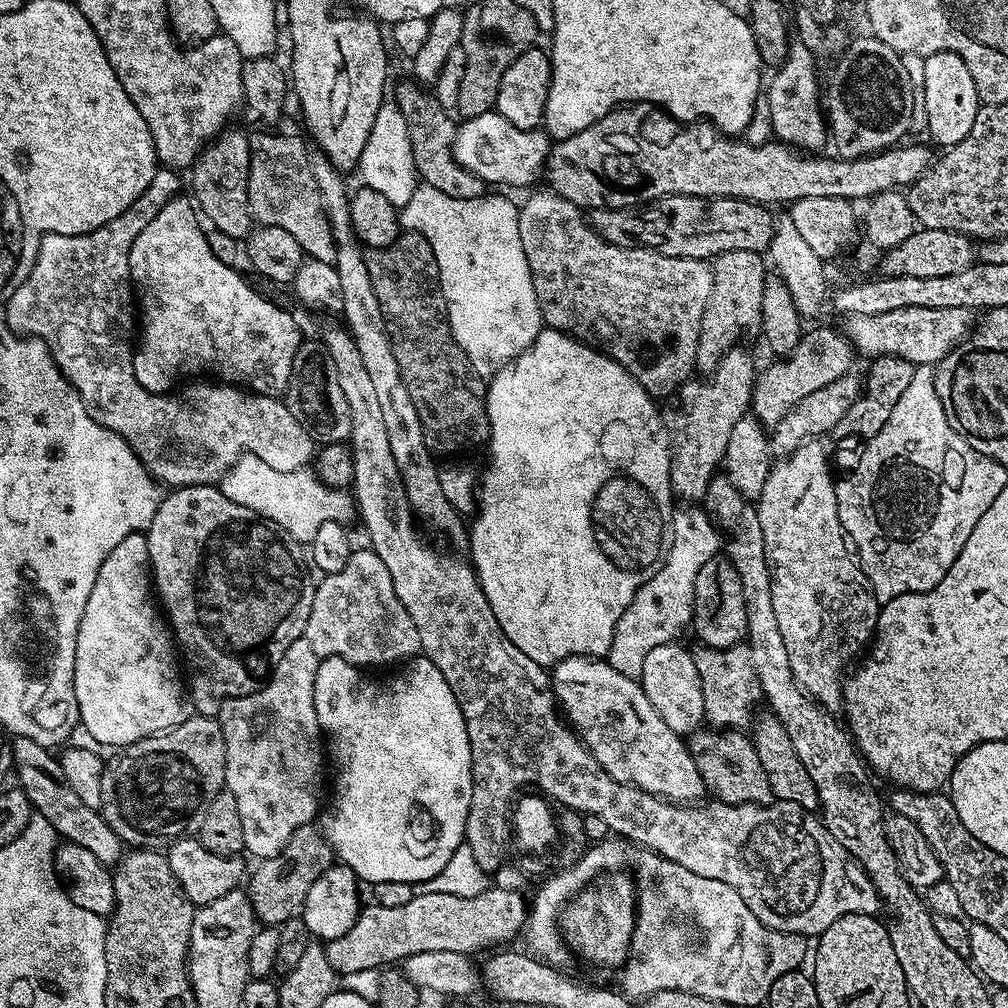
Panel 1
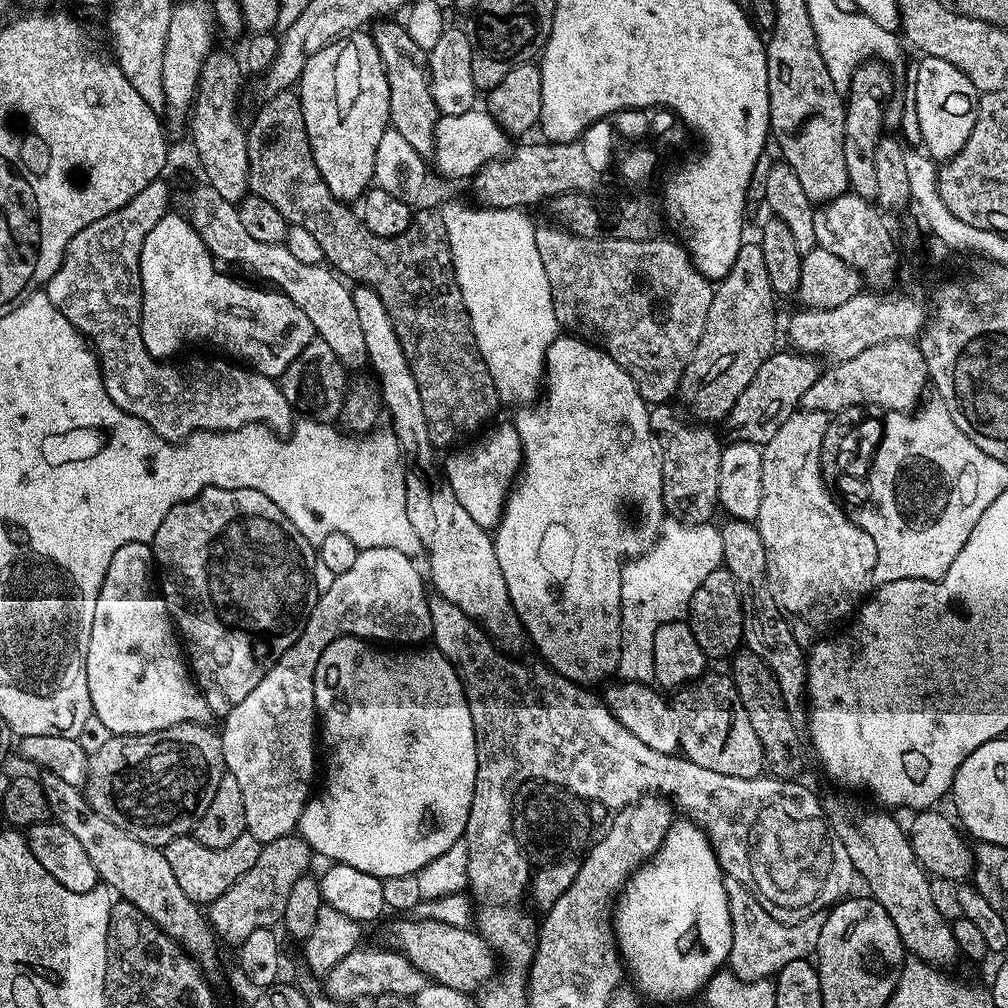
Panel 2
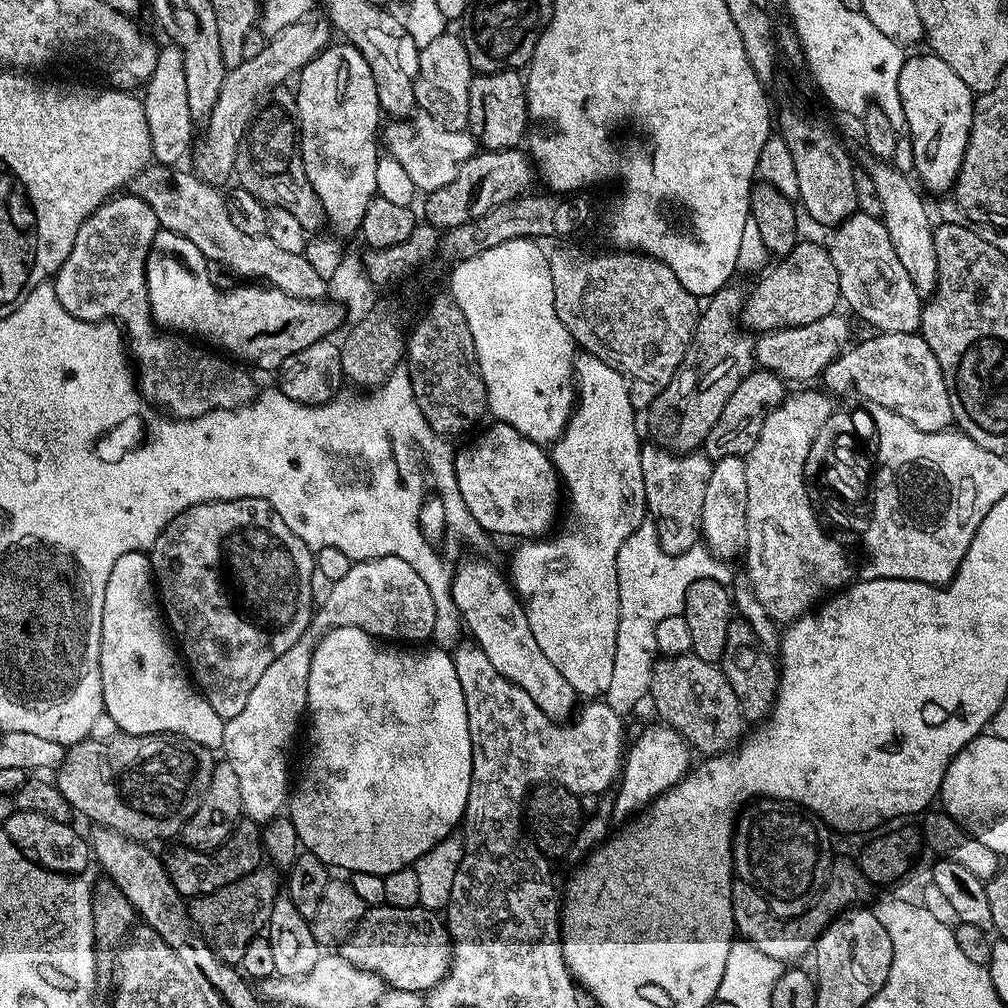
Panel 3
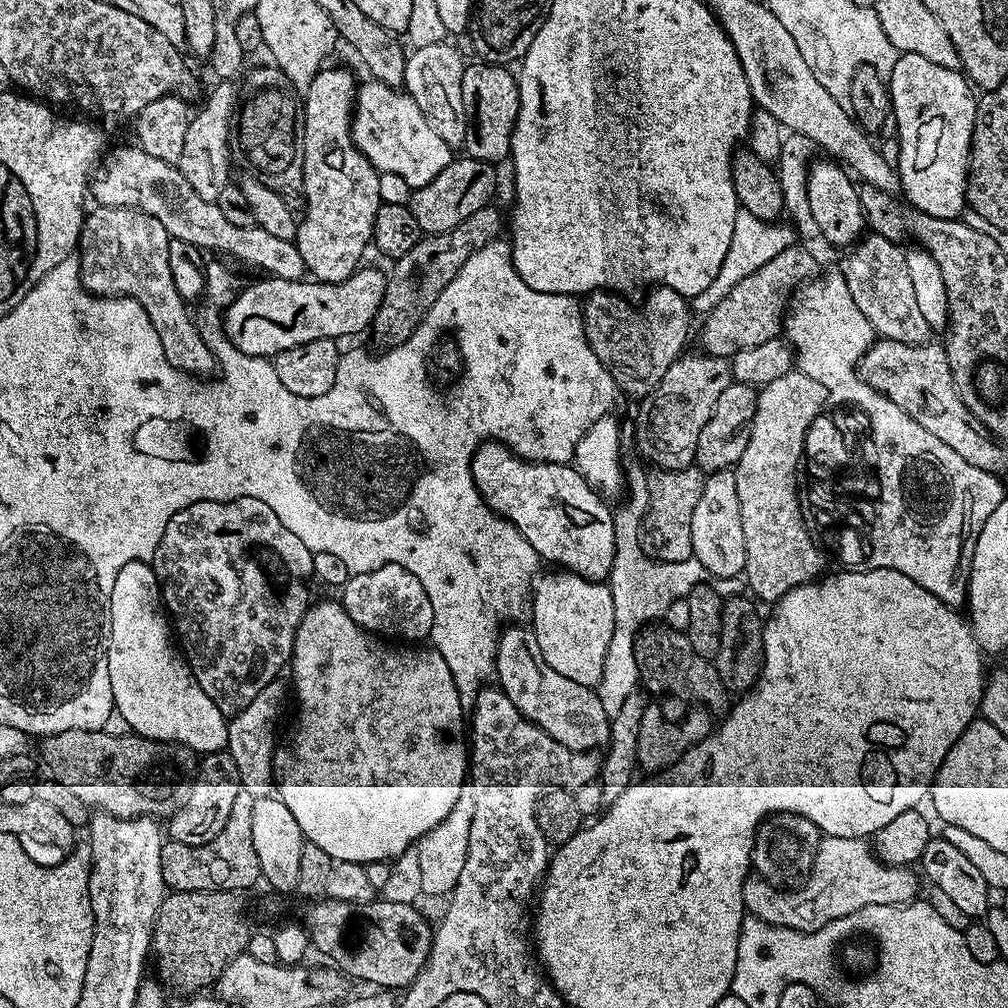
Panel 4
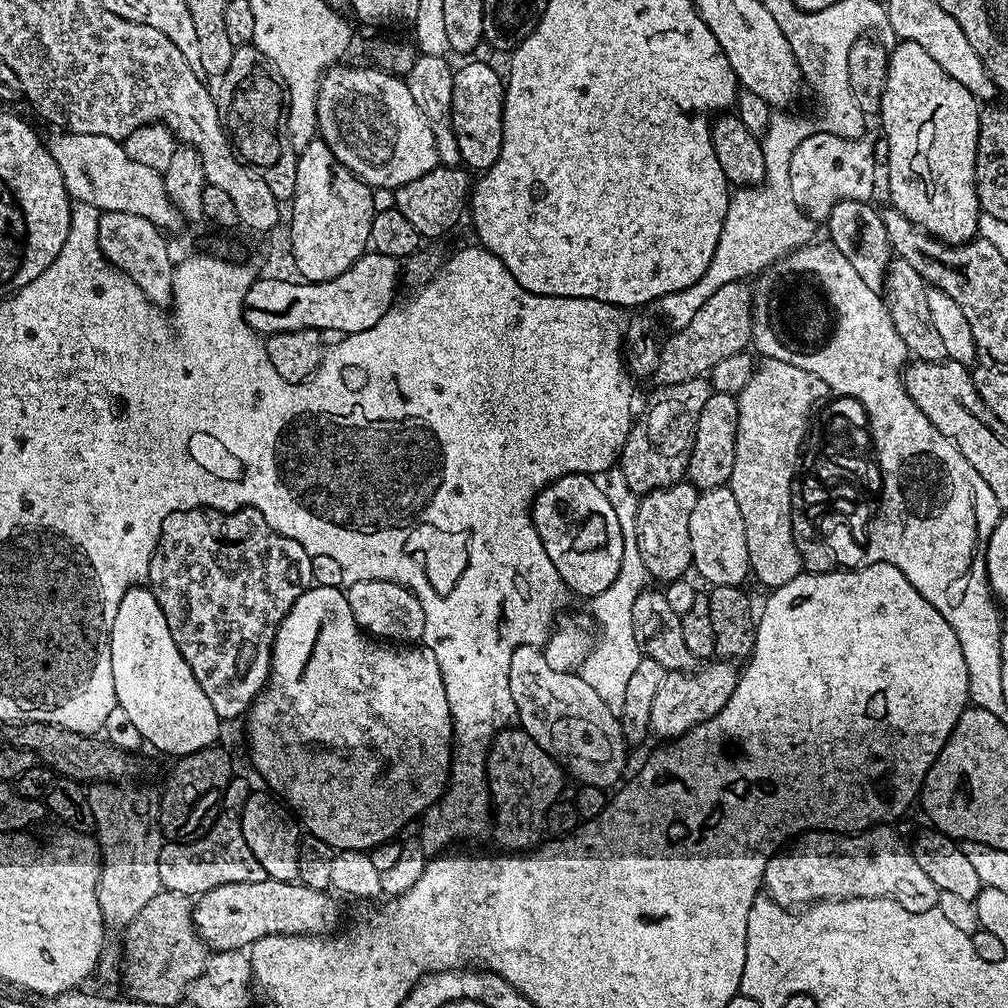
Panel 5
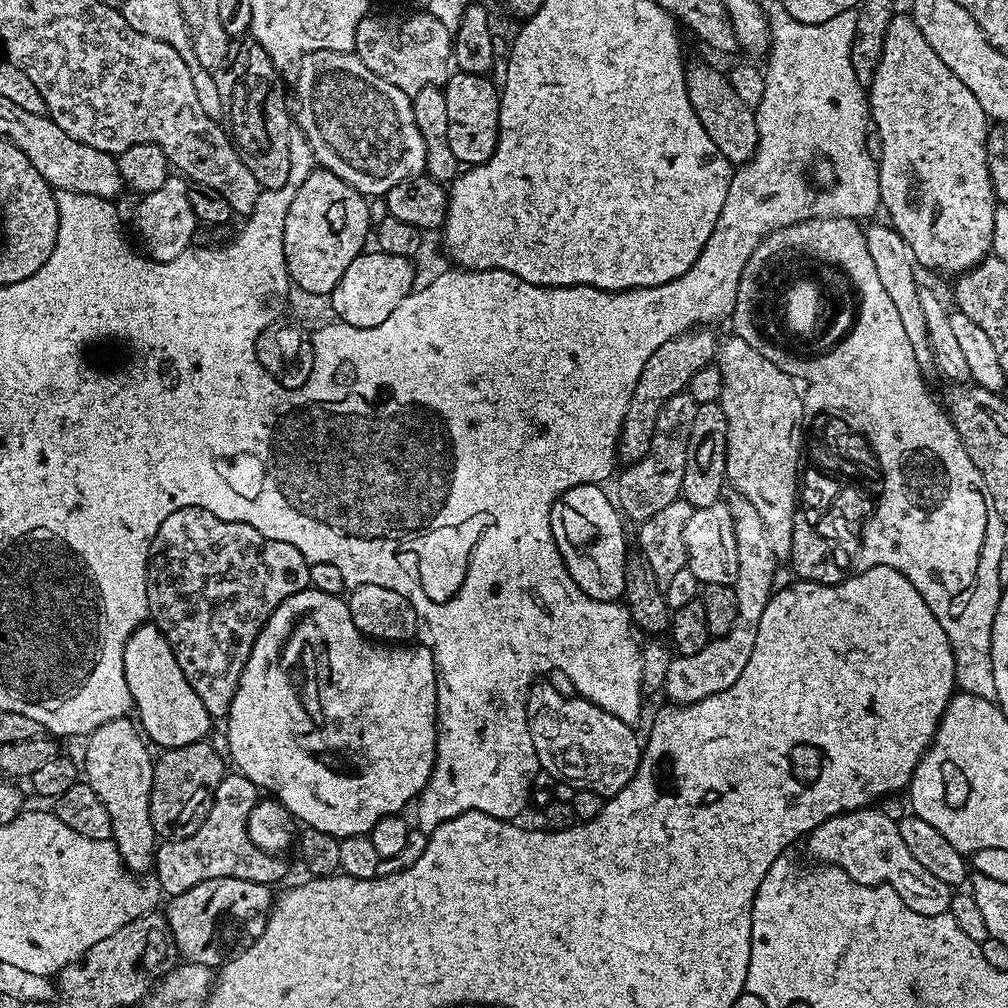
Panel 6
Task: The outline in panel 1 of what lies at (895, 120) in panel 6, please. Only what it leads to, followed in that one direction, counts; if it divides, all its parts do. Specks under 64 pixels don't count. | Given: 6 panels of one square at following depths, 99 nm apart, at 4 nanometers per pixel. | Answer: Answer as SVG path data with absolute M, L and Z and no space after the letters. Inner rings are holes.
M935 52L924 60L926 118L931 123L927 135L943 146L962 142L962 138L970 134L970 126L974 126L974 118L982 106L974 78L970 78L964 57L953 52Z

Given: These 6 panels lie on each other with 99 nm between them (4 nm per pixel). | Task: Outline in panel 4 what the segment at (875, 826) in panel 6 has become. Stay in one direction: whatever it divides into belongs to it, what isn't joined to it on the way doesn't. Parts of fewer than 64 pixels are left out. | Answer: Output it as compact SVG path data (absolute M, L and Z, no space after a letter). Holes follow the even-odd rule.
M824 836L814 854L814 862L807 880L795 890L776 887L762 876L750 874L744 883L744 907L751 915L774 926L782 926L799 932L817 932L822 926L838 918L846 918L862 906L886 906L887 904L911 904L917 899L916 876L911 867L884 864L867 839L834 838Z

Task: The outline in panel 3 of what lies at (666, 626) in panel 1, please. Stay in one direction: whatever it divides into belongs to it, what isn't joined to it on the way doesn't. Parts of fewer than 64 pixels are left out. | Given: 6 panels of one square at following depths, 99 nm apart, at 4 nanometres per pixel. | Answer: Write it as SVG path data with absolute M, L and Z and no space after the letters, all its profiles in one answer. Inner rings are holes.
M646 518L622 542L616 559L618 570L618 598L620 599L620 617L618 618L618 642L614 650L614 671L610 682L610 690L606 690L602 697L603 703L610 706L610 710L627 714L640 699L647 697L652 690L652 670L658 651L655 642L655 630L662 619L671 615L683 613L686 602L686 590L690 590L690 582L698 582L698 578L710 578L717 580L719 584L731 585L734 572L731 572L727 563L721 562L708 551L703 543L695 544L688 552L679 552L678 555L670 554L660 545L660 539L656 533L656 524L651 518Z

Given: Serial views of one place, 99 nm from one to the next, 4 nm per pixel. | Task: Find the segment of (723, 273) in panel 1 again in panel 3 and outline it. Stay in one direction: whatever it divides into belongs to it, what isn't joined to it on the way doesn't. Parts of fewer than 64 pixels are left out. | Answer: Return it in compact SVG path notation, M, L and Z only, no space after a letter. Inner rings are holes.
M735 286L718 290L705 304L696 321L696 333L692 335L692 347L686 350L680 369L670 378L666 390L654 398L654 402L646 409L648 428L652 431L651 439L670 452L683 454L697 451L704 439L714 430L714 422L718 422L718 414L726 407L730 394L734 394L738 382L746 378L754 368L754 340L742 327L740 309L744 307L745 293L739 292Z

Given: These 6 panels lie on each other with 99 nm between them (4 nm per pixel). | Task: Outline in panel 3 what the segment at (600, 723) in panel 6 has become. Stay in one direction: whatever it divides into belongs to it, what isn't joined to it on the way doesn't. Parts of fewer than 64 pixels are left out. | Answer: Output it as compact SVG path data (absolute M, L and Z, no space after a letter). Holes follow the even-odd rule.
M464 560L460 565L457 563L452 573L452 597L460 611L463 627L472 631L471 639L482 650L482 654L490 658L494 670L498 670L502 678L522 686L551 720L567 721L577 711L578 697L574 686L570 686L570 682L566 682L566 678L562 678L562 674L550 666L550 658L542 654L530 631L524 605L505 573L503 576L494 565L484 560Z

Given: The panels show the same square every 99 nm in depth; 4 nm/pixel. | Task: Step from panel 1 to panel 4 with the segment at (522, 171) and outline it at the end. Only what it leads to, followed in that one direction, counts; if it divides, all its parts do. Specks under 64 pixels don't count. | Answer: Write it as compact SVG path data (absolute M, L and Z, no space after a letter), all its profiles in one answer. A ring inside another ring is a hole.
M368 78L356 89L352 113L352 141L376 171L398 174L412 189L426 186L437 178L454 159L453 149L438 138L434 126L424 117L421 101L400 88L387 88L382 82Z

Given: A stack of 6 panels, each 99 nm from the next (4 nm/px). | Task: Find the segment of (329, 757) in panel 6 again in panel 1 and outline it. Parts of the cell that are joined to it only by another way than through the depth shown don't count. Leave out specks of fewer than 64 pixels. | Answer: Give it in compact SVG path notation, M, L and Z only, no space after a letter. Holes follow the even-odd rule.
M417 655L409 659L401 668L404 669L397 676L392 676L389 680L384 680L379 684L378 681L363 676L360 673L363 671L349 660L343 660L341 656L331 656L318 666L318 674L314 678L314 710L318 714L318 722L323 735L331 741L336 750L336 761L338 761L336 764L338 776L330 784L332 801L329 804L327 801L328 817L325 818L324 824L322 823L322 831L328 837L329 844L332 845L335 859L346 865L361 881L369 880L369 885L372 886L378 882L406 882L418 886L434 878L434 874L438 874L438 870L442 870L442 866L450 862L450 854L454 854L454 850L458 850L458 846L465 843L464 831L470 810L472 751L470 750L470 738L466 734L464 715L458 706L458 698L454 698L454 690L450 690L450 682L442 678L442 670L438 670L438 666L434 666L434 662L430 662L427 656Z

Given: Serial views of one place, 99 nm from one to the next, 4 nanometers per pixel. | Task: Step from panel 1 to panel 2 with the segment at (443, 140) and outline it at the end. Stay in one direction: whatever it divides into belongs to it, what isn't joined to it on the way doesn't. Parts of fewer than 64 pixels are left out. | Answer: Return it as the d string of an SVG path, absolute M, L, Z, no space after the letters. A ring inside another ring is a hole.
M380 22L371 29L371 39L374 41L374 47L380 55L382 71L386 74L388 83L388 118L390 127L398 130L410 146L420 157L428 158L432 155L432 143L434 142L434 130L438 113L434 106L434 100L430 94L428 77L425 69L420 68L412 61L412 56L407 52L410 44L402 31L401 25L388 24L392 22Z

